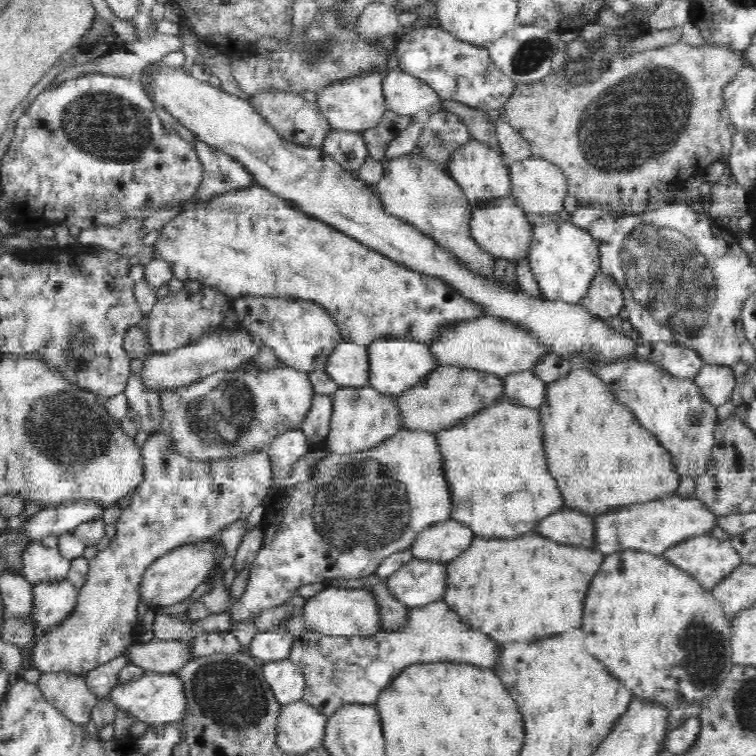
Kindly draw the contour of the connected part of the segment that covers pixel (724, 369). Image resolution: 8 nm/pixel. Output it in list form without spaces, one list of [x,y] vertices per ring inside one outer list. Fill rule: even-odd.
[[[703,363],[695,380],[703,388],[708,400],[716,406],[731,399],[738,382],[732,372],[732,364],[727,363]]]

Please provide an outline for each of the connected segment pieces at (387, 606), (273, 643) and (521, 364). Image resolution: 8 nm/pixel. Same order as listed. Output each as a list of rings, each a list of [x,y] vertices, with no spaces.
[[[378,583],[370,587],[370,589],[379,595],[380,603],[382,603],[383,631],[388,634],[405,631],[410,620],[410,611],[413,607],[394,598],[390,594],[386,583]]]
[[[284,624],[276,630],[259,632],[257,638],[246,648],[248,652],[263,663],[288,659],[295,637]]]
[[[491,315],[448,329],[430,347],[441,366],[455,363],[460,364],[460,367],[472,367],[504,378],[513,373],[533,371],[554,350],[554,346],[548,346],[523,323]]]

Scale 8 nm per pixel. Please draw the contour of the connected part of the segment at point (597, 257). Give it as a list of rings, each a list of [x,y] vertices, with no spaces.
[[[548,218],[544,219],[542,225],[535,227],[535,240],[531,253],[527,258],[533,270],[534,276],[547,296],[548,301],[565,302],[569,305],[578,305],[591,289],[592,281],[601,272],[601,254],[596,239],[583,228],[576,226],[572,221],[554,222]]]

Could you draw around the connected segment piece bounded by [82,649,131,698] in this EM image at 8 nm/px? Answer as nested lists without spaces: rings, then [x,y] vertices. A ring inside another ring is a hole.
[[[127,649],[124,653],[108,660],[108,662],[88,670],[82,677],[95,695],[99,698],[106,697],[111,695],[114,688],[122,683],[120,680],[121,670],[130,662],[131,656],[129,655],[129,649]]]

